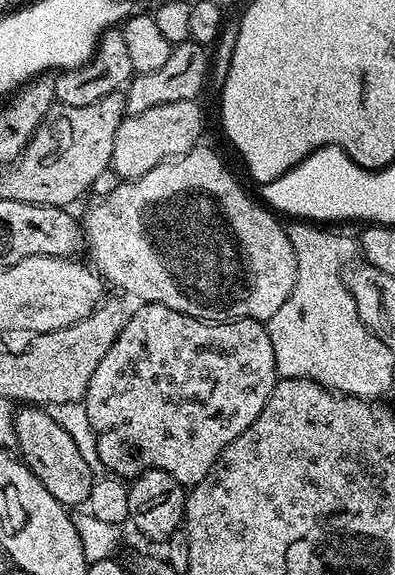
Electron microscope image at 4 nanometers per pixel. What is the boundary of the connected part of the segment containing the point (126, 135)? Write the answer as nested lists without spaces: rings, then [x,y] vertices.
[[[199,100],[175,101],[150,107],[150,111],[128,113],[114,135],[112,170],[121,179],[133,181],[163,161],[175,159],[197,148],[199,141],[196,140],[204,133],[204,113],[200,110],[200,104]]]

